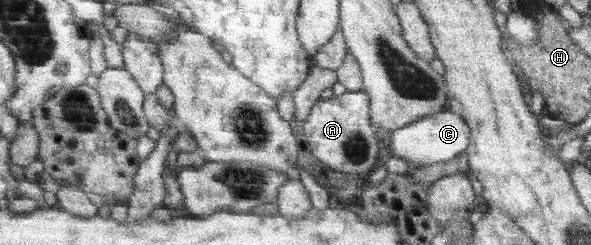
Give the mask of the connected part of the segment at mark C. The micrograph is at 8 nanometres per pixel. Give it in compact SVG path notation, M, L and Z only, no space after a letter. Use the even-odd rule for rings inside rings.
M452 110L426 116L415 124L395 130L391 134L393 155L410 161L414 167L432 166L458 159L468 151L472 142L472 126L465 116Z

